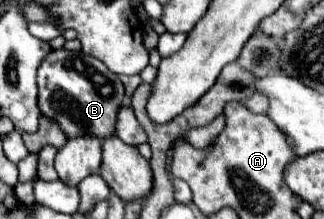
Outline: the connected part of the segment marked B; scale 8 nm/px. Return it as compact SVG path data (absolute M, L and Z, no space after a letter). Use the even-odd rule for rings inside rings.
M65 48L51 50L37 70L37 84L41 114L55 120L69 138L91 134L101 136L103 140L115 134L115 116L123 102L125 90L117 74L113 74L95 56L69 52Z

